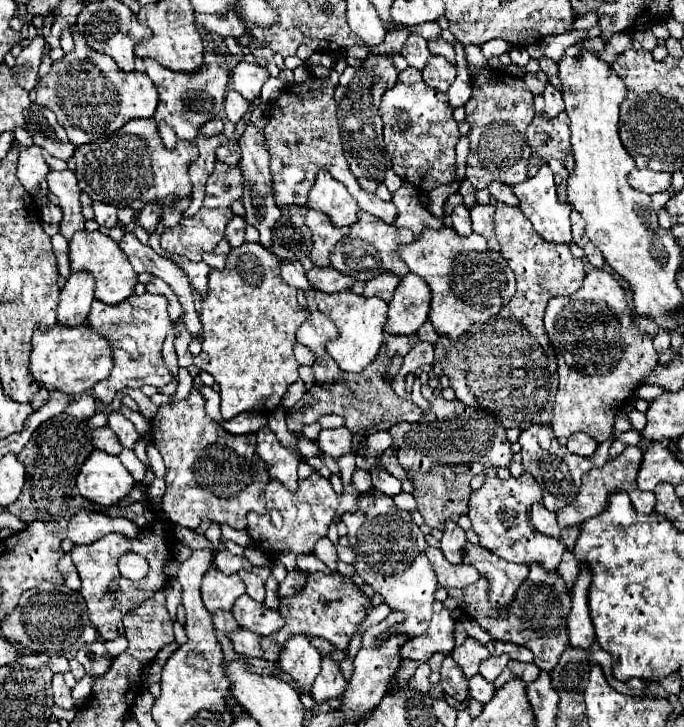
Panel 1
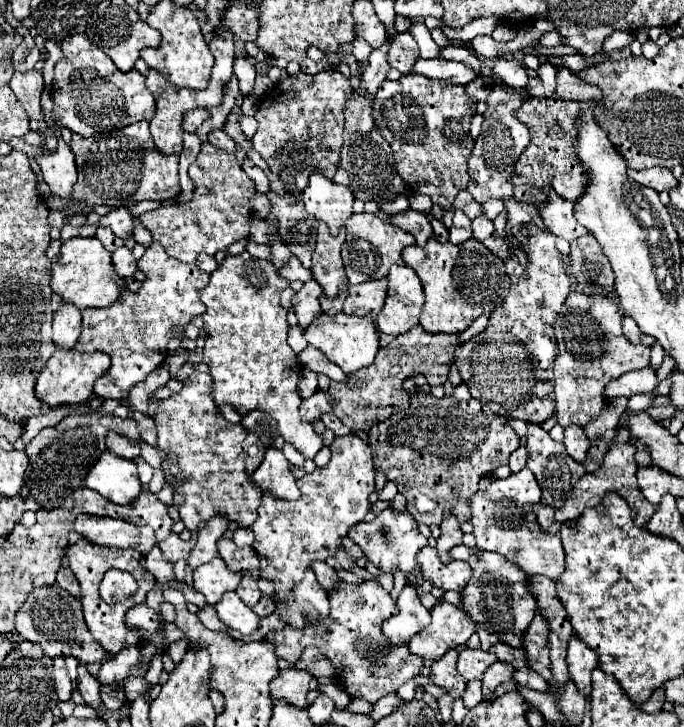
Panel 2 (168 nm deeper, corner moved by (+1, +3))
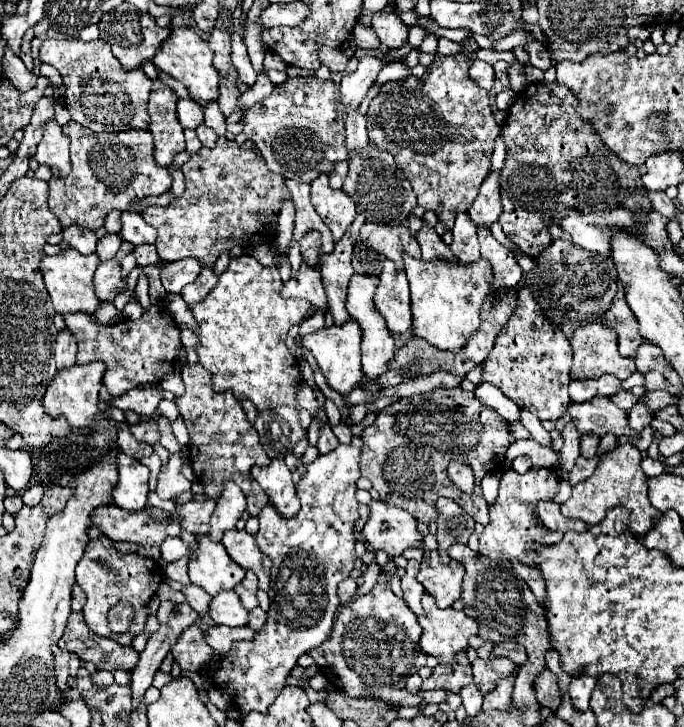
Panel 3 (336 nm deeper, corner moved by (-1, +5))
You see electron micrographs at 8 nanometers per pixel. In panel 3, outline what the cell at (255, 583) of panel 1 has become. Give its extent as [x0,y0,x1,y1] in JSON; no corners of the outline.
[234,571,258,611]

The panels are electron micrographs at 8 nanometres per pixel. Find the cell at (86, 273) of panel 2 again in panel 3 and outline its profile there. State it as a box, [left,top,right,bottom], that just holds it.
[40,249,100,315]

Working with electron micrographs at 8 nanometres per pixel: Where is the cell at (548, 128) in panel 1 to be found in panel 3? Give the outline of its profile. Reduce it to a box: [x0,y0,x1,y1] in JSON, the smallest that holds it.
[498,83,644,253]

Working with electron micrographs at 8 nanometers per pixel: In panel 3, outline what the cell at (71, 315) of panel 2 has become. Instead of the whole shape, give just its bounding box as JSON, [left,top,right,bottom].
[54,329,76,369]

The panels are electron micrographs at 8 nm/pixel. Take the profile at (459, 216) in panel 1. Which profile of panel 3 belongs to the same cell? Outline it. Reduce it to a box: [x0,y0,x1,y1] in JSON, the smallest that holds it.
[450,213,480,261]

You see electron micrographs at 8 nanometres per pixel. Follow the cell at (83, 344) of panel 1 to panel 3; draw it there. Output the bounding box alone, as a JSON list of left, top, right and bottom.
[42,361,106,427]

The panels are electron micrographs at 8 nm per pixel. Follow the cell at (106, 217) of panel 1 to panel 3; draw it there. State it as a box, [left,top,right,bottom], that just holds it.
[120,211,156,245]

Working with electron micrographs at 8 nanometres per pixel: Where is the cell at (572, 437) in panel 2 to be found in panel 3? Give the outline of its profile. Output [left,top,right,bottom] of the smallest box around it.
[560,421,580,471]

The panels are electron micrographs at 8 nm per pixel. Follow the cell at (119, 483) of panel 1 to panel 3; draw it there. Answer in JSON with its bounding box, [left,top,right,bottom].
[112,451,150,511]

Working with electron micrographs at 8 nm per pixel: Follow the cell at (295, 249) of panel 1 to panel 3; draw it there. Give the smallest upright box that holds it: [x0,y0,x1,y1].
[300,231,320,267]

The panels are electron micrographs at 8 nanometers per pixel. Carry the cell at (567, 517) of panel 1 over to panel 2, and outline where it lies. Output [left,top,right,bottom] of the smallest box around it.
[556,443,656,527]

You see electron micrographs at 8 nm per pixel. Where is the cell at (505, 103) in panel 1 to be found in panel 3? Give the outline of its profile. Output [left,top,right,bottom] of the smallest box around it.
[468,169,502,227]

